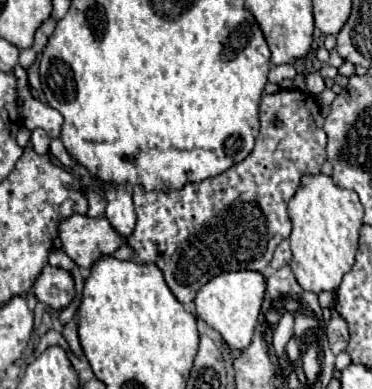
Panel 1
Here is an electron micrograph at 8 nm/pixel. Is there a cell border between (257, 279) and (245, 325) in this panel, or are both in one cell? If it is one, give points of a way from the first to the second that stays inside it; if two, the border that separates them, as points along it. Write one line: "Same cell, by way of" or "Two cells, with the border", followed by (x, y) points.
Same cell, by way of (246, 302)

